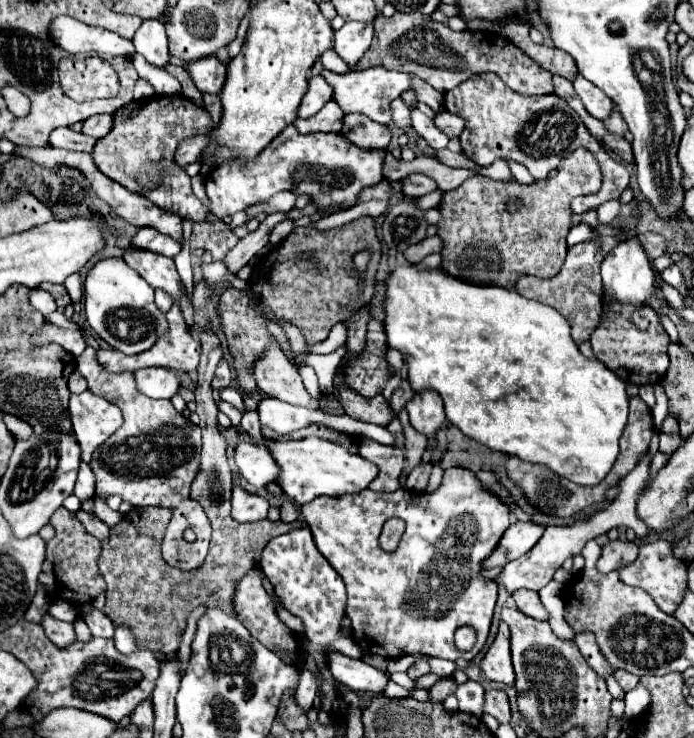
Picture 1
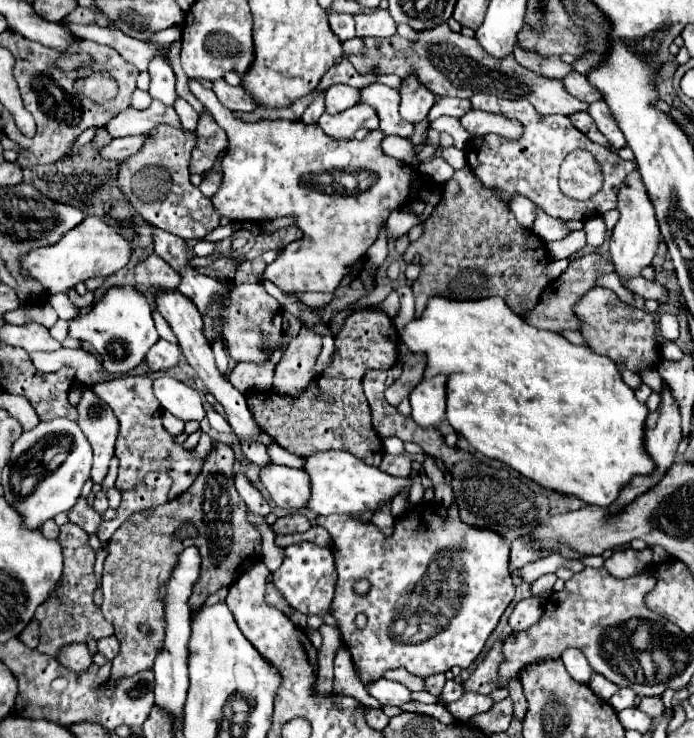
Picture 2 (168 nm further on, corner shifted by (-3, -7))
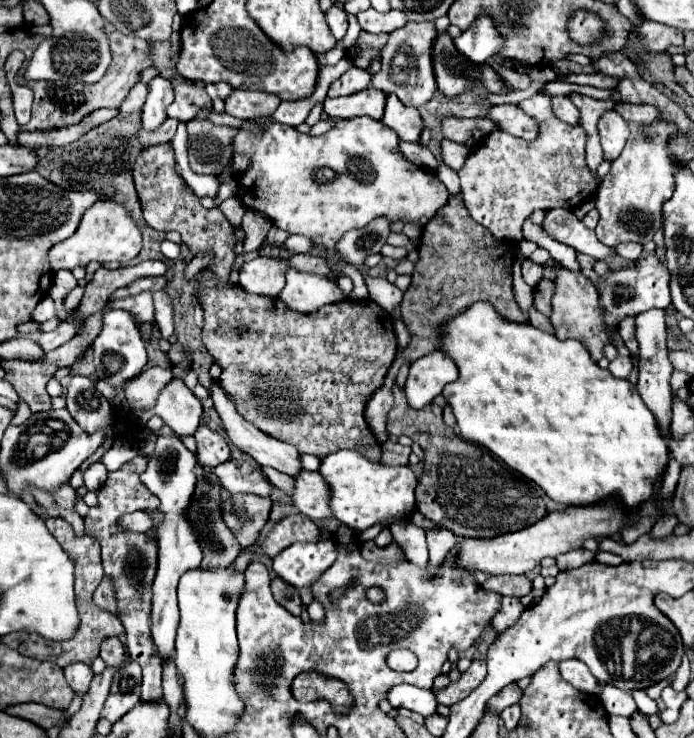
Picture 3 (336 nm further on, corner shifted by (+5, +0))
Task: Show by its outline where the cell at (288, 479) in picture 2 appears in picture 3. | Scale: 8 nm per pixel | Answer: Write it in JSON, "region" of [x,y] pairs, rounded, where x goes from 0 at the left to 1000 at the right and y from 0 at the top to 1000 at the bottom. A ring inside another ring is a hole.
{"region":[[[435,638],[427,646],[427,663],[424,663],[421,679],[432,690],[432,695],[447,701],[450,706],[481,701],[473,687],[476,660],[470,657],[470,649],[461,641]]]}

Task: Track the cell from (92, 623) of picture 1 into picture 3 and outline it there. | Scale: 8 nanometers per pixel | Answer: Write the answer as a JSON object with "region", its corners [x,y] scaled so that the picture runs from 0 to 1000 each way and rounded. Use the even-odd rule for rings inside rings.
{"region":[[[156,863],[147,871],[144,890],[150,893],[150,898],[156,904],[170,904],[170,901],[176,901],[176,898],[184,896],[184,882],[182,882],[182,874],[170,863]]]}

